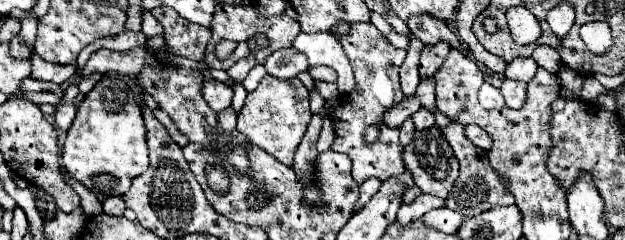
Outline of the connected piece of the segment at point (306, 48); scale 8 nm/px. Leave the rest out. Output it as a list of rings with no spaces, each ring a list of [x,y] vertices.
[[[300,32],[294,40],[294,48],[298,52],[304,52],[308,56],[310,66],[330,66],[338,74],[338,88],[344,90],[344,94],[350,94],[354,90],[354,76],[348,62],[346,52],[340,46],[340,40],[330,32],[318,32],[318,34],[304,34]]]

